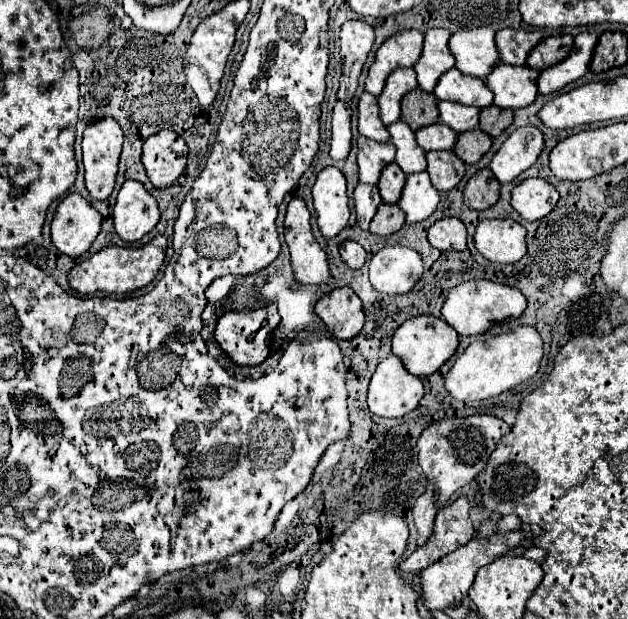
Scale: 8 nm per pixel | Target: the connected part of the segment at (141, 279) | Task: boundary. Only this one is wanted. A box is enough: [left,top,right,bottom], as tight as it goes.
[71,236,167,294]

